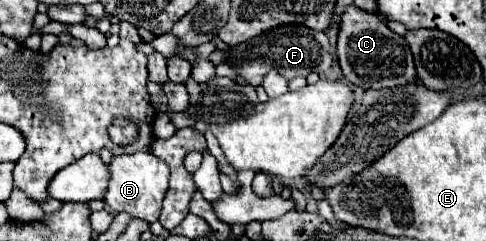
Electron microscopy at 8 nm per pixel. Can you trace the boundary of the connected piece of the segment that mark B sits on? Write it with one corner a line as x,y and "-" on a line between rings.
135,152
135,154
123,154
123,156
113,156
111,164
107,166
111,172
107,192
103,196
105,204
113,212
129,212
131,216
145,220
145,222
155,222
161,212
161,202
167,192
169,184
169,168
149,152

